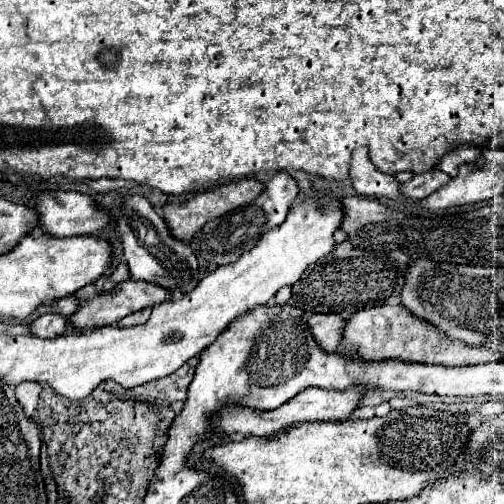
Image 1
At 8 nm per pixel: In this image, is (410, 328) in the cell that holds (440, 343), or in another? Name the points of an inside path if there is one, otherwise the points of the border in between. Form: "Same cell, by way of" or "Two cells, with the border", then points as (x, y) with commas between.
Same cell, by way of (426, 333)

